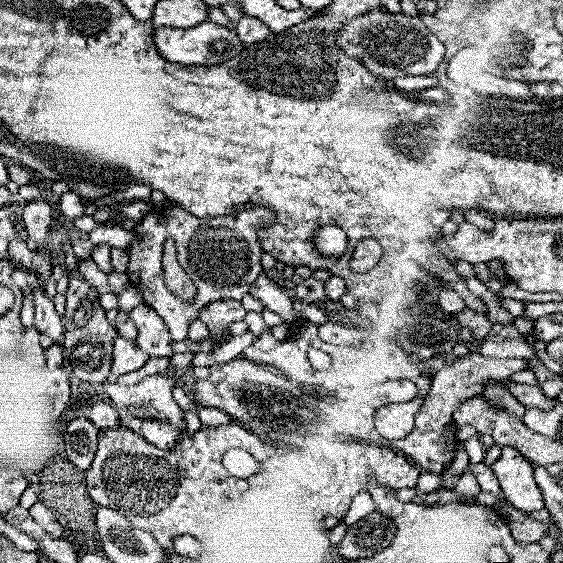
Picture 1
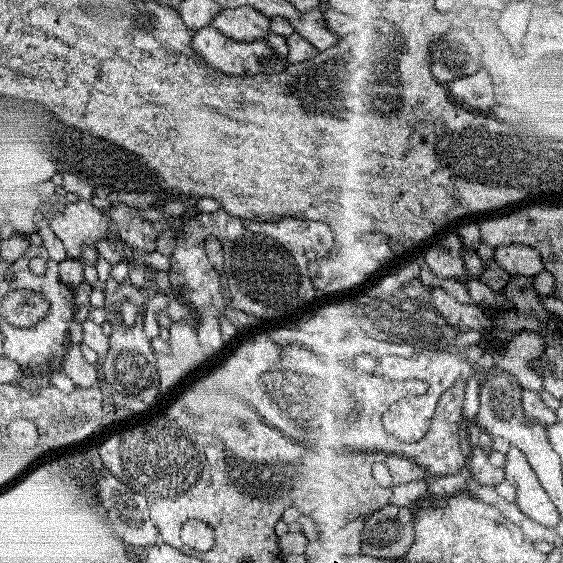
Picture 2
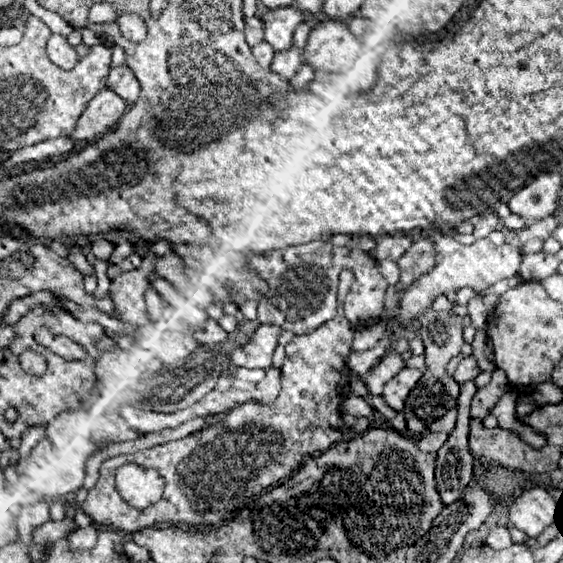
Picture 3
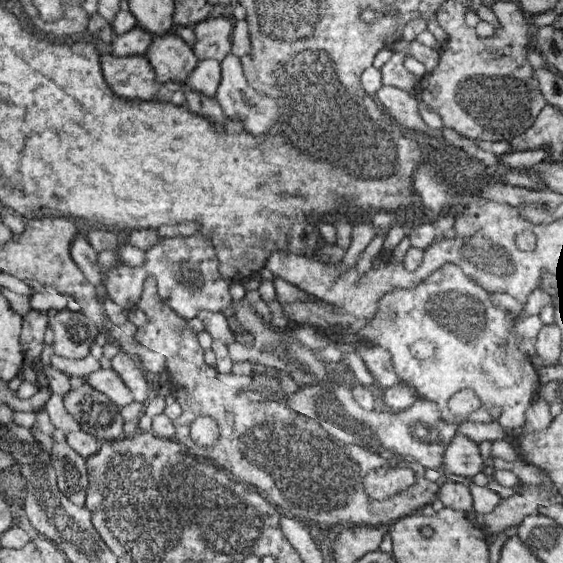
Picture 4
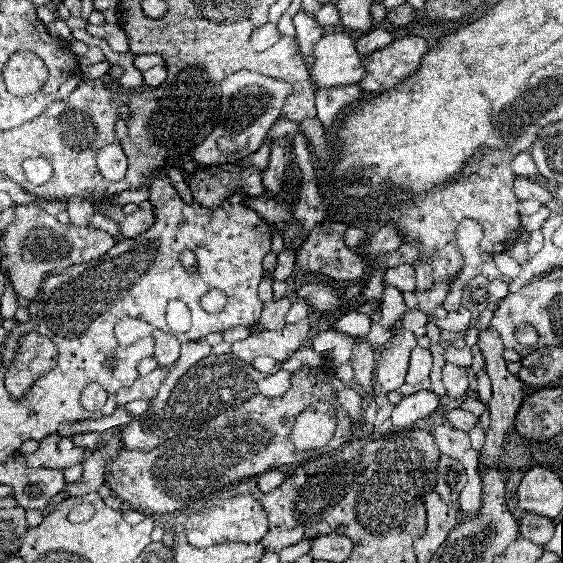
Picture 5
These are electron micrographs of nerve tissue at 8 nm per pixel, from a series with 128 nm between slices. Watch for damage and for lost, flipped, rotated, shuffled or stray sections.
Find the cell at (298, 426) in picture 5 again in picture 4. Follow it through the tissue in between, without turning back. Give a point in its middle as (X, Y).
(205, 432)

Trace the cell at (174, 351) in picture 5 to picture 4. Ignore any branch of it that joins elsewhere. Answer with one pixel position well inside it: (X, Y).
(378, 361)

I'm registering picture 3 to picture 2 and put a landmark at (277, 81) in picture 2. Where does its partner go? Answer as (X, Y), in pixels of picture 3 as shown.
(303, 95)

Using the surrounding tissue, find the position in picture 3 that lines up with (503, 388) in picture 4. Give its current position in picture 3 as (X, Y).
(2, 394)

